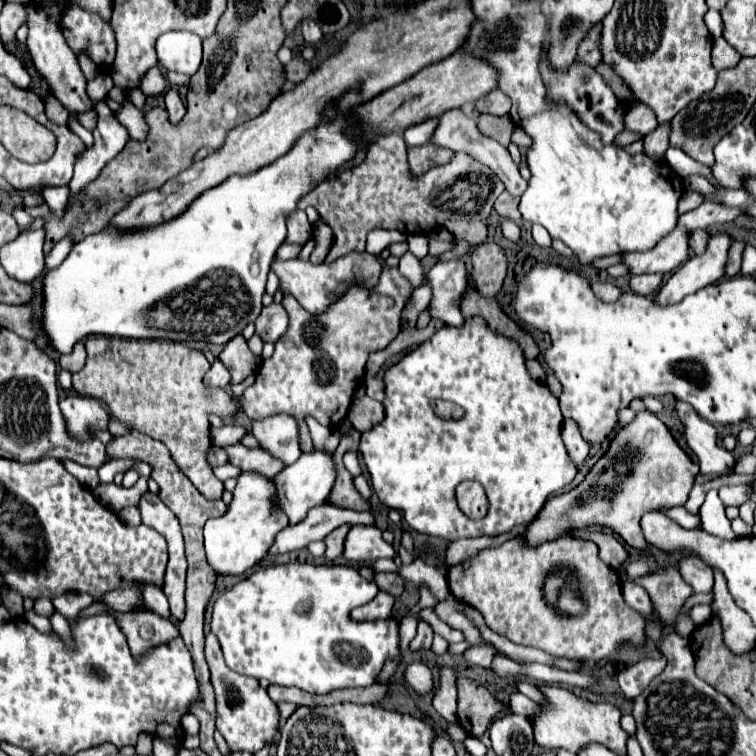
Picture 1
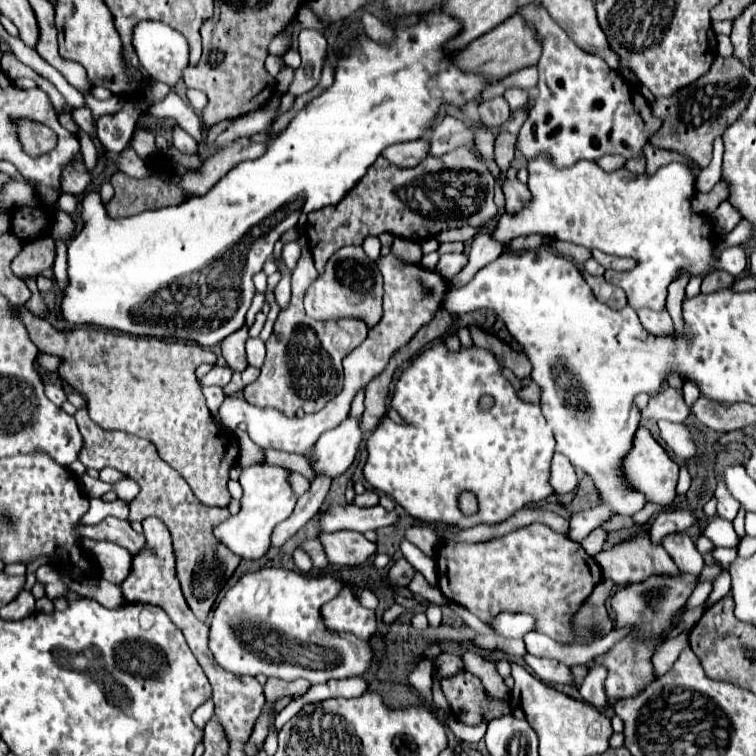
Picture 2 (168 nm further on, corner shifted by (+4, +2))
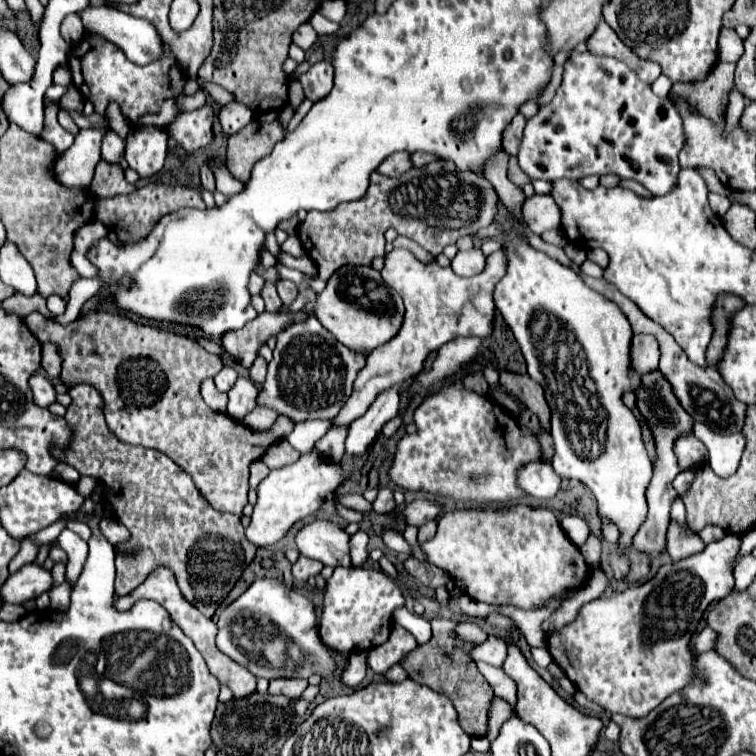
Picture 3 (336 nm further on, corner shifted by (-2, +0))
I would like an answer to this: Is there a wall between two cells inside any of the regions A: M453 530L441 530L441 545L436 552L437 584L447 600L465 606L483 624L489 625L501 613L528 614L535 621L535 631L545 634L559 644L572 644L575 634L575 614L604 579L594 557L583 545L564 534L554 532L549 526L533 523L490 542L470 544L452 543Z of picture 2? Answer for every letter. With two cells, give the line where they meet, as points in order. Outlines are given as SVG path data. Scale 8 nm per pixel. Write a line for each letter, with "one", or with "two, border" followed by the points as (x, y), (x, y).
A: one

